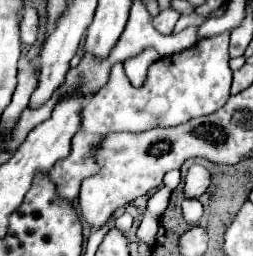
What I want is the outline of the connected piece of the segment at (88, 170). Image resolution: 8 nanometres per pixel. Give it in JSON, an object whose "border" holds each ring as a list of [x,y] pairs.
{"border":[[[225,31],[217,37],[203,39],[193,47],[163,57],[149,67],[147,81],[141,89],[131,87],[129,79],[125,77],[123,65],[115,65],[111,69],[111,77],[105,87],[91,97],[91,101],[83,109],[83,123],[71,143],[71,153],[59,165],[47,173],[49,181],[57,187],[57,193],[65,201],[75,201],[79,195],[79,181],[89,177],[97,171],[97,165],[91,157],[91,149],[99,139],[113,131],[147,131],[151,127],[173,127],[185,123],[193,117],[209,115],[219,111],[227,99],[231,97],[231,79],[233,71],[229,67],[229,39],[231,31]]]}

